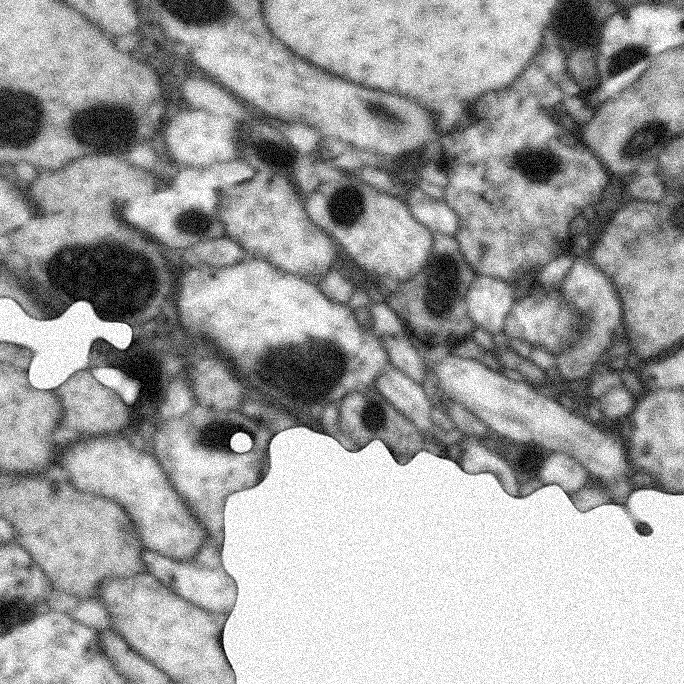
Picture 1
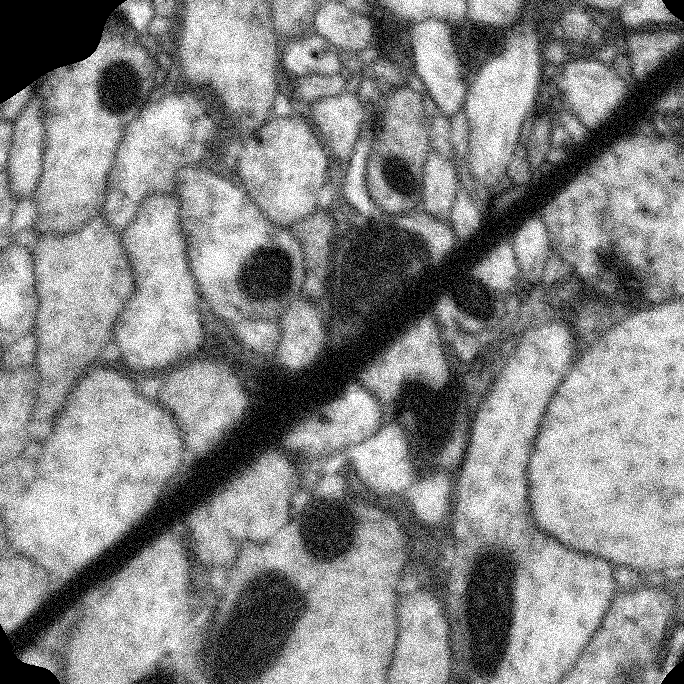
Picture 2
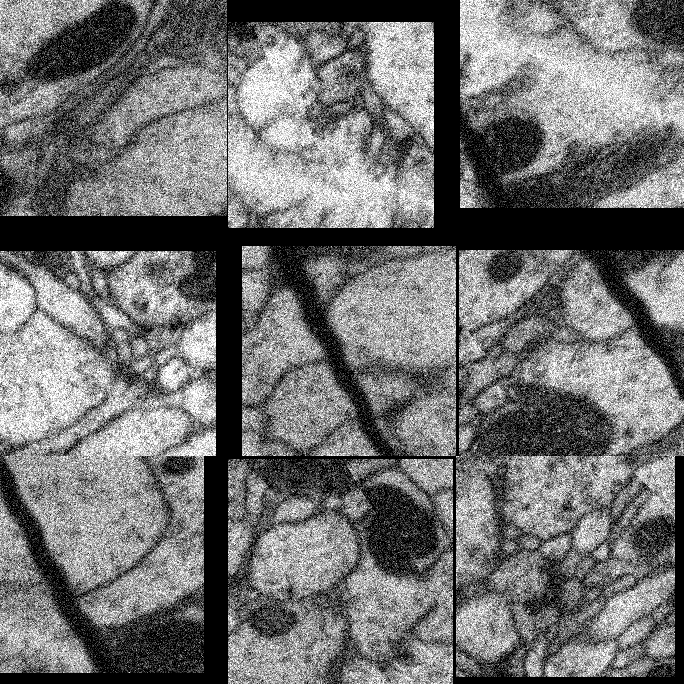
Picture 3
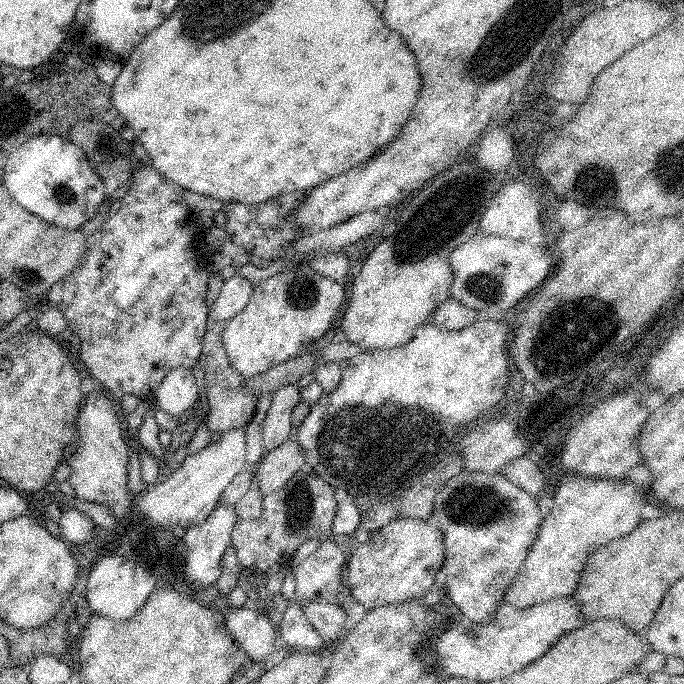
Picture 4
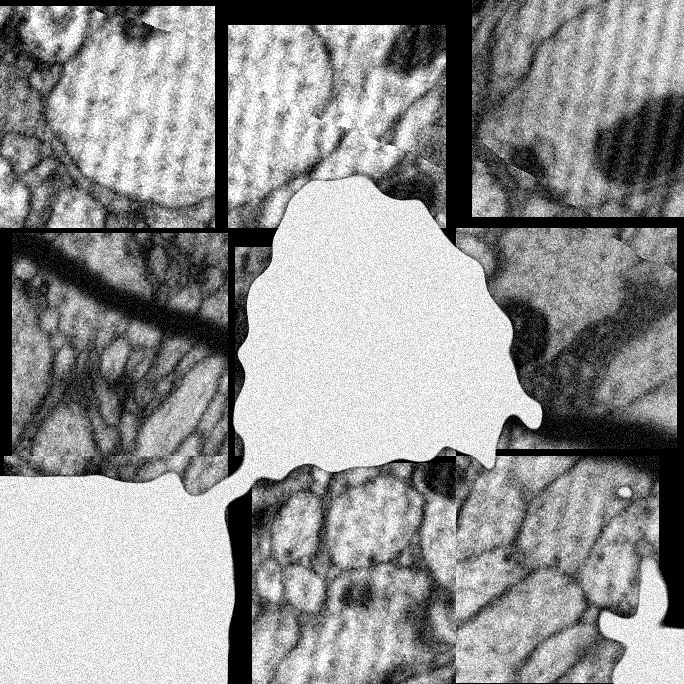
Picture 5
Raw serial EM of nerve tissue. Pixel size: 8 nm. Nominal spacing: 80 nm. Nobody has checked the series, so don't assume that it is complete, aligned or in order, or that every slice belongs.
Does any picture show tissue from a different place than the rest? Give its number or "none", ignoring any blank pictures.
none

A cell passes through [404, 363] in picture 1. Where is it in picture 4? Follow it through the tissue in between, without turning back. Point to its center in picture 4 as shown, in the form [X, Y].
[276, 428]

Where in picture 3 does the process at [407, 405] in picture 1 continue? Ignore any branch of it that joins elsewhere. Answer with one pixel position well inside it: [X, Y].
[666, 641]

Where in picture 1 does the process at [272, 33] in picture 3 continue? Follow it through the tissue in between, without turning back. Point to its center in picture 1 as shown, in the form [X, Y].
[644, 44]

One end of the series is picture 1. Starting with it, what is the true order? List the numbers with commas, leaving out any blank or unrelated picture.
1, 2, 4, 5, 3

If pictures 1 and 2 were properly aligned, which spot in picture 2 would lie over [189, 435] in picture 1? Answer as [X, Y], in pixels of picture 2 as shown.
[251, 294]

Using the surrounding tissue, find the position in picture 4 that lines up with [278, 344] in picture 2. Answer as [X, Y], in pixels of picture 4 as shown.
[501, 455]

